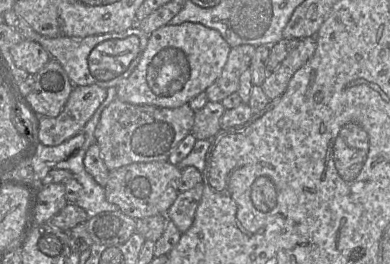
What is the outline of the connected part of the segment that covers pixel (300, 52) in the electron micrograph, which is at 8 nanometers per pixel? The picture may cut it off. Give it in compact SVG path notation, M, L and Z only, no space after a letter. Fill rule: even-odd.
M315 37L301 39L298 46L267 75L262 89L269 100L274 100L285 92L294 73L312 57L316 47Z

